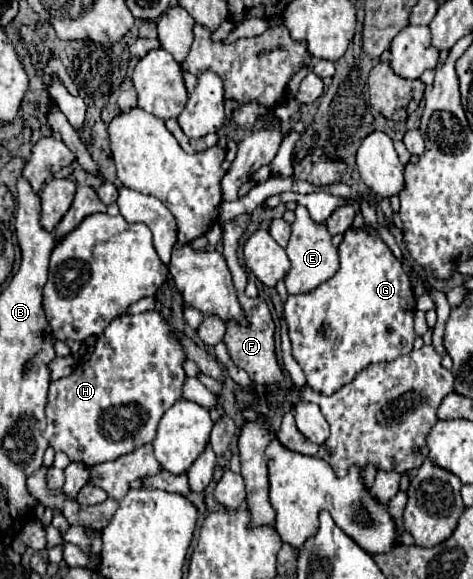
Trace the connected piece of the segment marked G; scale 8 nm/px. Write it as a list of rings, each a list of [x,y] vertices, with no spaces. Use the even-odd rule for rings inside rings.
[[[365,226],[363,230],[347,230],[339,246],[339,272],[317,286],[309,294],[289,296],[285,302],[285,320],[289,326],[289,338],[293,344],[293,358],[301,366],[307,378],[307,386],[319,394],[331,396],[341,386],[349,384],[357,372],[369,364],[383,360],[395,360],[413,350],[413,314],[415,314],[415,294],[409,276],[403,272],[399,260],[379,238],[379,234]]]

